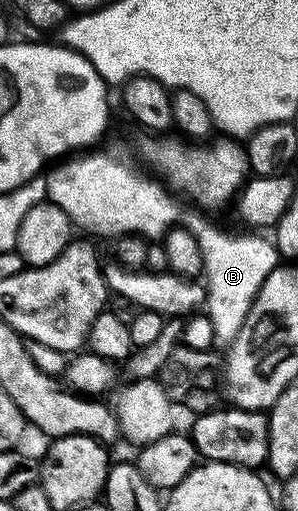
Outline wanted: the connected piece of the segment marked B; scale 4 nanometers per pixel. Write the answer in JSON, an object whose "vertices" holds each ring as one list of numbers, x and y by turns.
{"vertices":[[197,226,193,232,206,256,204,286,207,292,204,311,212,321,215,344,226,349,240,333,268,273,279,266,280,252,271,240,269,243,258,235,224,235,218,227]]}

